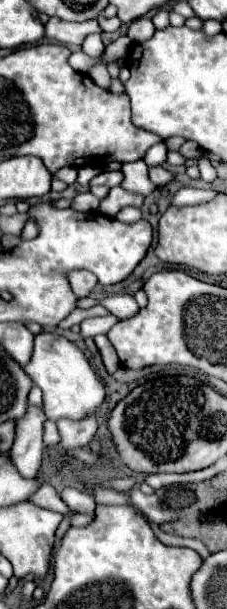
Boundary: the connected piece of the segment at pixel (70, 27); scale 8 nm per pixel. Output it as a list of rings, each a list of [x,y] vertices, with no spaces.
[[[49,18],[49,22],[45,24],[45,36],[53,42],[61,42],[61,44],[73,44],[73,46],[81,46],[83,40],[93,34],[93,32],[101,32],[97,20],[89,20],[89,22],[67,22],[61,18]]]

